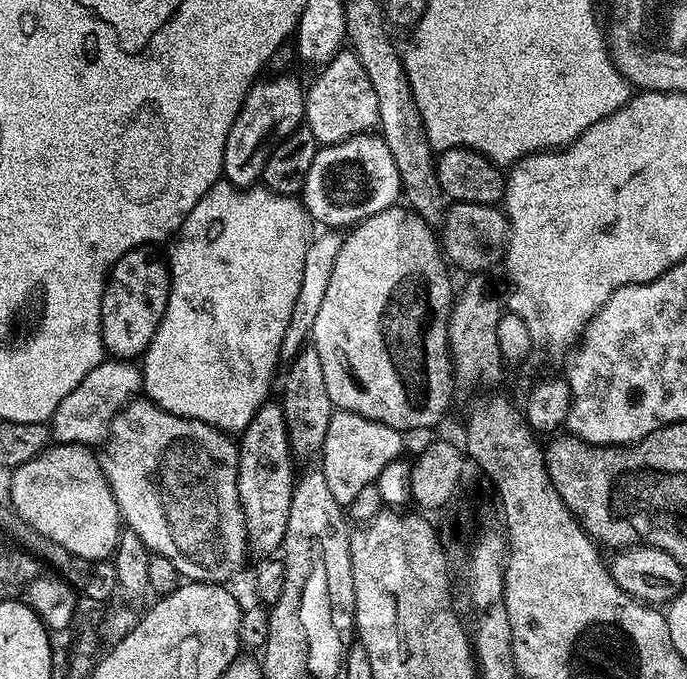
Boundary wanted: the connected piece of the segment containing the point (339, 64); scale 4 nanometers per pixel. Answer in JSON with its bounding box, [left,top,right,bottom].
[304,49,379,145]

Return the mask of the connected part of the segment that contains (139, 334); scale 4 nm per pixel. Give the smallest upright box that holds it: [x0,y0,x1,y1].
[100,246,171,362]

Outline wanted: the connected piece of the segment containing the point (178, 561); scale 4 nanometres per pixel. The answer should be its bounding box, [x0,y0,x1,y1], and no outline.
[98,398,248,584]

